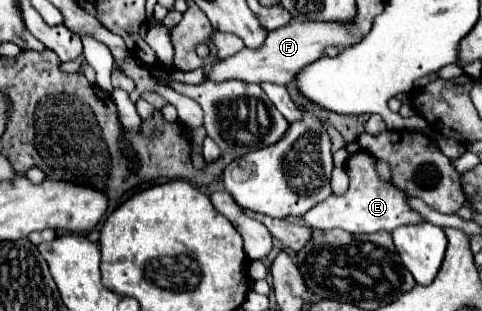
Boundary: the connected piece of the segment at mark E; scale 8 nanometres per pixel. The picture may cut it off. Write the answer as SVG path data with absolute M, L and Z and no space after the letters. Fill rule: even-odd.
M359 151L351 155L345 163L345 171L349 175L349 189L343 195L329 195L323 203L315 205L305 215L301 215L301 221L303 221L301 227L309 231L315 231L315 229L327 231L327 229L339 227L347 233L377 233L377 231L391 233L393 229L401 225L415 225L423 221L423 217L407 205L403 191L399 191L397 187L389 183L383 183L377 177L373 157L369 153Z

